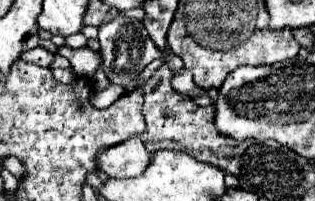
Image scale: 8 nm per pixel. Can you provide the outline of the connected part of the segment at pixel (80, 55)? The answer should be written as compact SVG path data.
M62 46L62 48L58 48L58 54L70 60L70 64L72 64L72 68L74 68L74 72L78 76L86 76L86 78L92 78L96 68L98 68L98 64L100 64L98 52L92 52L90 48L72 50L72 48Z

